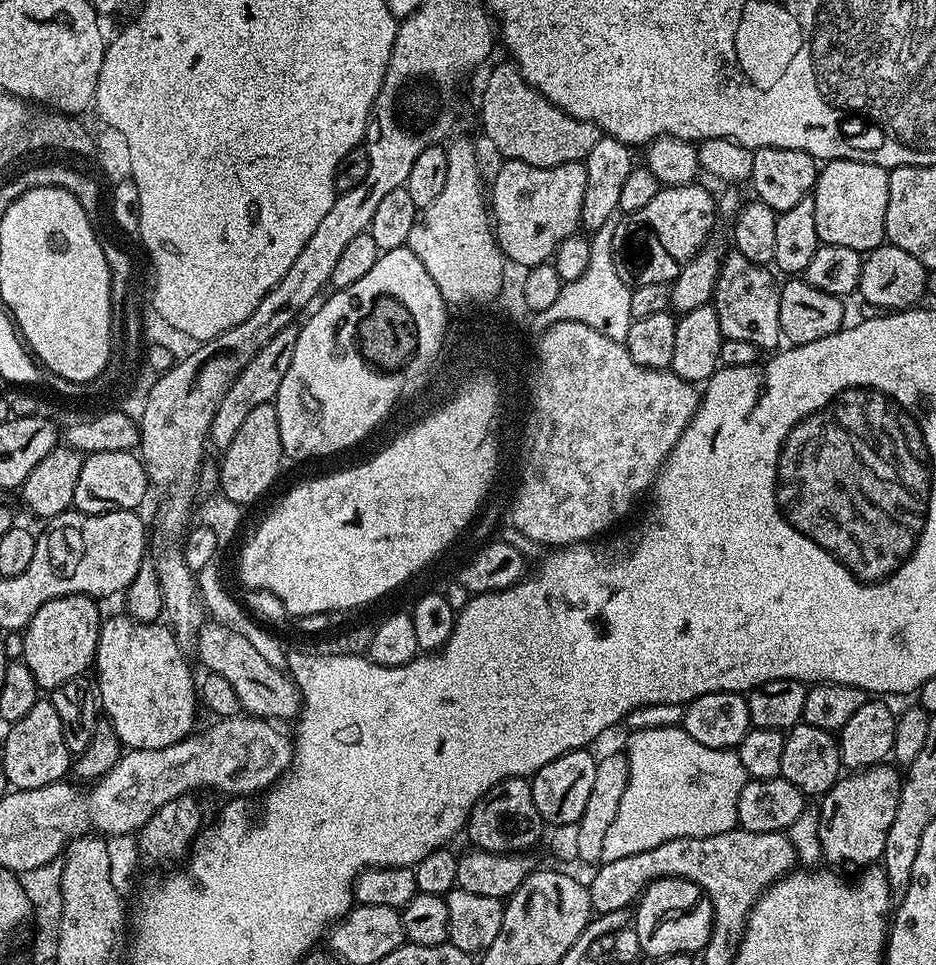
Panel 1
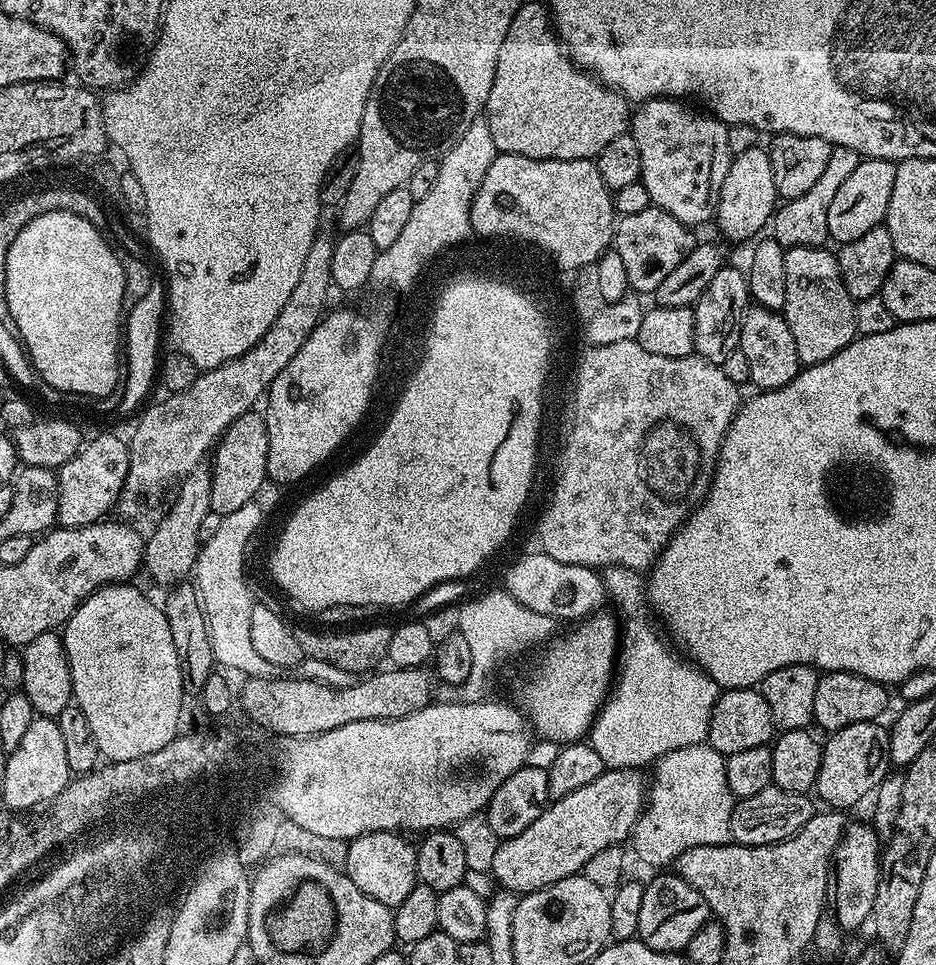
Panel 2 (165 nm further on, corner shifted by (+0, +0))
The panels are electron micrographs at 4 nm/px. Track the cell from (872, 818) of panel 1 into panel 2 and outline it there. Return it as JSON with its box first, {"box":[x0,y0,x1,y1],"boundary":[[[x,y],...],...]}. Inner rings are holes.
{"box":[830,823,881,933],"boundary":[[[849,823],[840,836],[830,869],[830,908],[834,919],[845,933],[869,923],[874,910],[874,898],[878,898],[878,874],[880,873],[881,841],[876,839],[876,829],[871,823]]]}

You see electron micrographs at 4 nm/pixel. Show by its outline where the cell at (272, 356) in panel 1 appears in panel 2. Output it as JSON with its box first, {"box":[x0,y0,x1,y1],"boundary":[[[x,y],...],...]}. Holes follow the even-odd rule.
{"box":[144,464,213,588],"boundary":[[[201,464],[186,475],[177,487],[178,494],[174,500],[174,504],[169,508],[166,516],[155,528],[152,536],[148,536],[144,547],[144,568],[145,571],[165,588],[175,586],[185,581],[191,572],[195,569],[196,559],[199,556],[199,550],[202,546],[200,538],[202,521],[207,514],[212,511],[211,503],[211,487],[213,485],[212,471],[204,464]]]}

